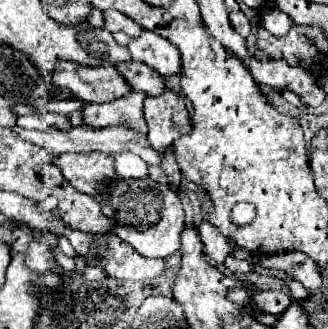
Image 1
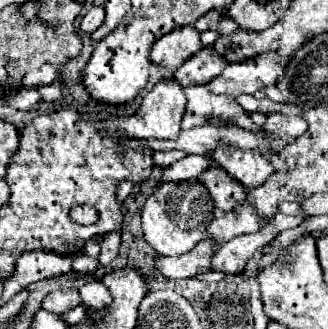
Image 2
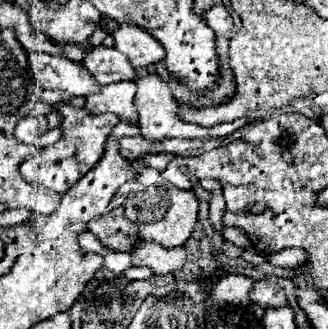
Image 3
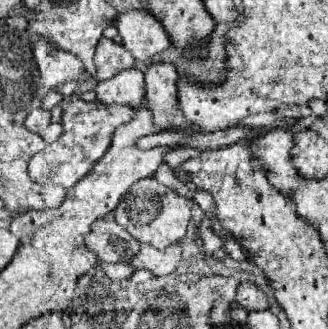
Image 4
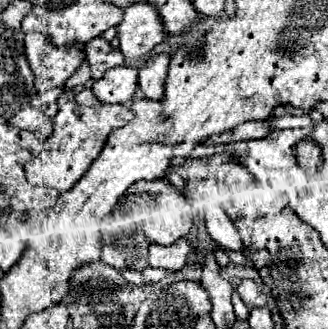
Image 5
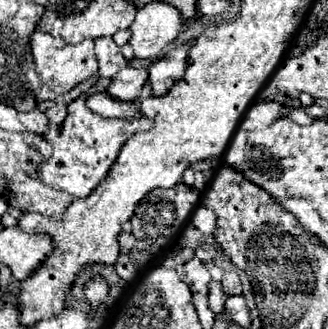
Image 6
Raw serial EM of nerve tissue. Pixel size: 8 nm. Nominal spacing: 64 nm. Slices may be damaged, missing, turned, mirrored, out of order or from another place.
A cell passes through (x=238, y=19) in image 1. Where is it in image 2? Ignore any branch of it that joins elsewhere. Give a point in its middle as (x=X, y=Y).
(x=90, y=22)

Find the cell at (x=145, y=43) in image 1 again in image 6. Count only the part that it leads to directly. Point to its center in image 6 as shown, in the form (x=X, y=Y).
(x=157, y=24)

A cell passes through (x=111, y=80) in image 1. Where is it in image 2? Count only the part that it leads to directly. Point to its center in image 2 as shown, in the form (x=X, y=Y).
(x=263, y=71)

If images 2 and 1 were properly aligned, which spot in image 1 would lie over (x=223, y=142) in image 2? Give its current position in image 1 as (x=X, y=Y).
(x=104, y=142)

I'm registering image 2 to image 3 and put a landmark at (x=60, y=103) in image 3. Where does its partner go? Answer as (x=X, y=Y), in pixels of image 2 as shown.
(x=258, y=99)

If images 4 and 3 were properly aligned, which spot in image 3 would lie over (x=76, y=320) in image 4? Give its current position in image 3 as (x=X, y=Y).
(x=85, y=316)

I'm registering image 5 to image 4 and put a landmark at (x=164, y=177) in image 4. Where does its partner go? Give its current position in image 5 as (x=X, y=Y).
(x=160, y=178)

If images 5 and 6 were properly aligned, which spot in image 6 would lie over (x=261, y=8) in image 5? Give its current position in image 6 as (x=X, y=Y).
(x=276, y=14)

